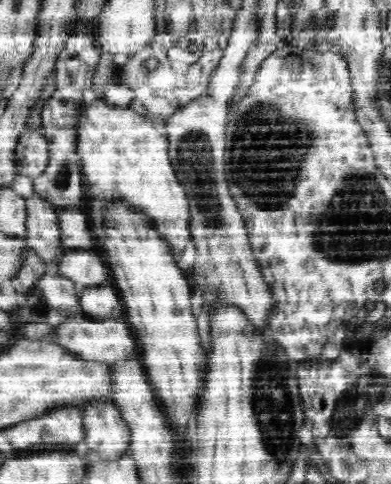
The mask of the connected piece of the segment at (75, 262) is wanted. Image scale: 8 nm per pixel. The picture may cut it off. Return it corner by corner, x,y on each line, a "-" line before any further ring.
95,251
67,253
55,269
75,281
79,288
109,285
111,271
101,255

